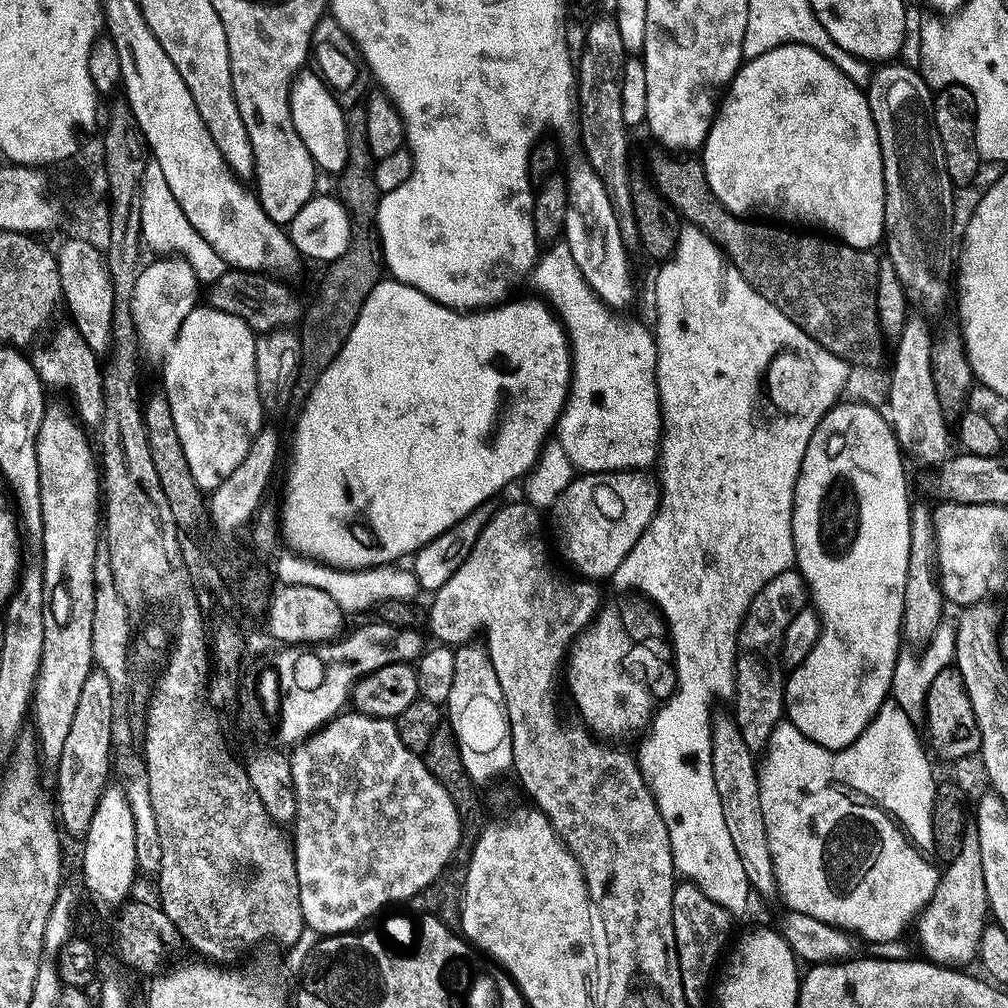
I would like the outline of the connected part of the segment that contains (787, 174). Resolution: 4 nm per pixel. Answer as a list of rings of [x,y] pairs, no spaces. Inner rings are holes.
[[[786,44],[783,48],[775,48],[770,54],[762,54],[762,58],[747,61],[727,92],[728,97],[725,100],[723,97],[708,140],[702,149],[704,177],[708,179],[710,190],[722,207],[733,216],[741,218],[763,218],[768,222],[783,222],[788,226],[807,226],[812,230],[823,230],[829,237],[839,240],[841,244],[849,244],[867,252],[879,249],[879,244],[881,247],[885,243],[886,182],[882,146],[878,138],[878,126],[874,126],[874,114],[870,114],[870,102],[861,85],[855,84],[837,64],[827,60],[818,50],[801,44]]]

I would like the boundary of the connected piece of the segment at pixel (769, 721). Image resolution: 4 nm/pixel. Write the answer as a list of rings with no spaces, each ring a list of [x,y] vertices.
[[[793,570],[774,578],[774,582],[767,584],[762,590],[762,594],[758,594],[758,598],[754,598],[744,619],[736,662],[734,721],[738,730],[741,731],[743,741],[755,754],[763,754],[768,751],[768,743],[774,730],[785,719],[786,672],[783,667],[778,666],[778,661],[780,652],[784,648],[786,630],[790,630],[790,622],[794,622],[794,618],[798,618],[800,611],[809,607],[809,604],[808,584],[799,571]]]

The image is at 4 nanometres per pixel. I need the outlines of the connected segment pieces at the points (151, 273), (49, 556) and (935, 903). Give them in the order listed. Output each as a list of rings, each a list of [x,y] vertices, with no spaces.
[[[160,258],[156,261],[157,264],[152,264],[149,268],[147,265],[141,271],[138,286],[134,286],[132,313],[143,355],[160,362],[172,349],[186,318],[190,318],[190,314],[196,311],[196,298],[202,291],[202,285],[195,276],[195,271],[184,259]]]
[[[49,411],[44,417],[40,433],[38,434],[38,478],[40,479],[40,493],[42,494],[42,518],[44,519],[44,597],[46,598],[46,646],[42,654],[42,666],[40,667],[40,678],[36,682],[34,693],[34,716],[36,712],[36,732],[40,735],[40,748],[44,756],[52,762],[59,762],[62,758],[62,750],[66,746],[66,737],[70,735],[70,726],[74,726],[74,713],[78,710],[78,701],[82,690],[86,686],[86,678],[94,670],[95,658],[93,649],[93,625],[95,612],[95,558],[102,549],[102,472],[98,467],[98,456],[92,453],[92,444],[88,441],[89,433],[85,431],[82,424],[75,415],[67,416],[64,412]]]
[[[969,830],[964,836],[964,845],[962,854],[954,863],[947,865],[943,869],[940,877],[940,885],[936,887],[932,901],[926,905],[923,912],[918,917],[918,923],[915,925],[914,933],[920,939],[920,948],[925,952],[923,954],[933,964],[944,965],[950,969],[963,969],[966,965],[975,961],[980,954],[980,939],[983,936],[986,921],[989,915],[989,906],[986,894],[986,883],[982,872],[981,847],[979,846],[979,836],[974,830]]]

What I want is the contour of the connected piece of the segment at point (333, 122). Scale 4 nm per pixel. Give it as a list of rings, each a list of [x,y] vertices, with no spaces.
[[[305,70],[296,77],[290,94],[290,114],[294,118],[294,130],[298,130],[298,138],[302,138],[302,146],[310,150],[310,158],[314,158],[317,169],[321,173],[339,174],[346,170],[348,161],[348,121],[345,109],[338,106],[331,88],[324,83],[323,76],[315,71]]]

